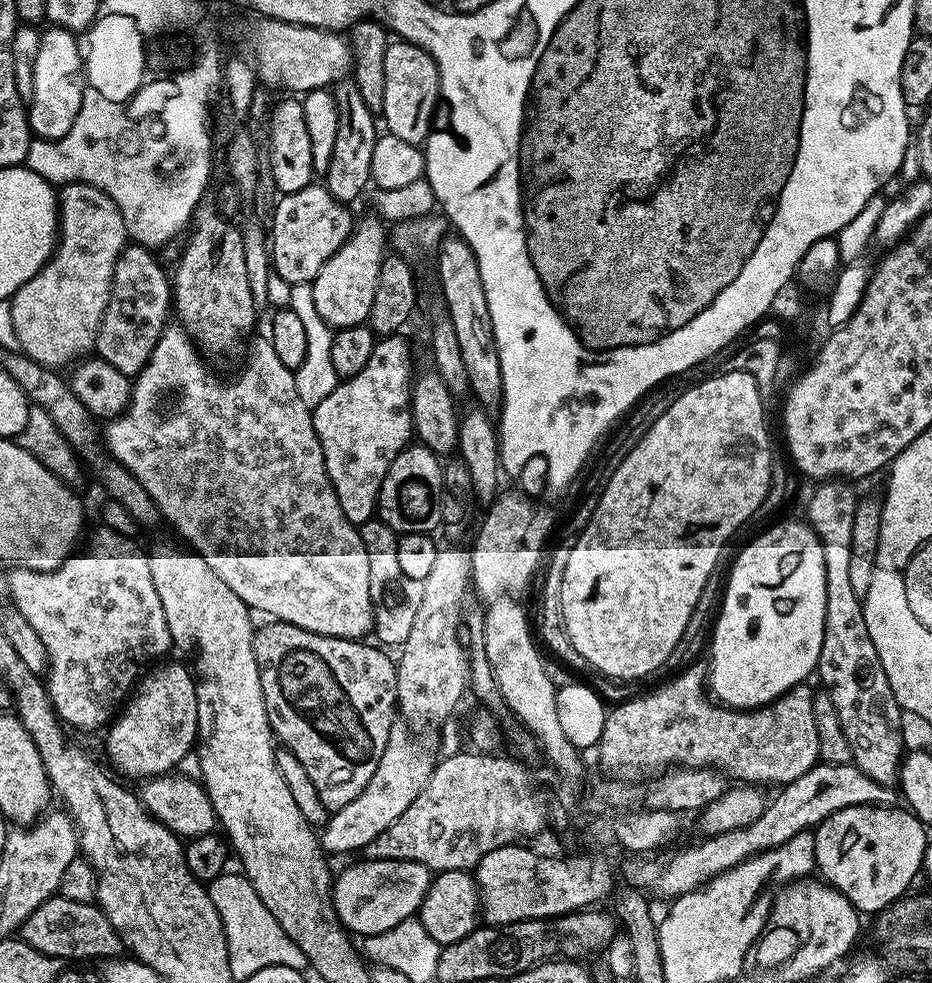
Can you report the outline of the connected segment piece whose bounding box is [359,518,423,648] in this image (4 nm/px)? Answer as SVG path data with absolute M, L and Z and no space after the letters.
M378 518L359 525L360 537L367 548L370 561L370 596L375 610L373 635L385 647L400 648L412 629L412 625L421 607L423 584L413 573L402 570L398 563L399 535Z

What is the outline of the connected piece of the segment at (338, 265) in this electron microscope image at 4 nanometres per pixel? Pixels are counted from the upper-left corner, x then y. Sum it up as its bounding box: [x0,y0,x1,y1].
[312,218,386,330]

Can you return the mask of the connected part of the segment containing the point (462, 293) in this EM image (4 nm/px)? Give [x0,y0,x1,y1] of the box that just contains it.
[435,234,503,410]

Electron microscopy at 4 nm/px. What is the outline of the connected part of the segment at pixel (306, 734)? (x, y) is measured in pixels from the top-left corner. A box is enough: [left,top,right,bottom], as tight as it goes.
[254,622,397,810]

